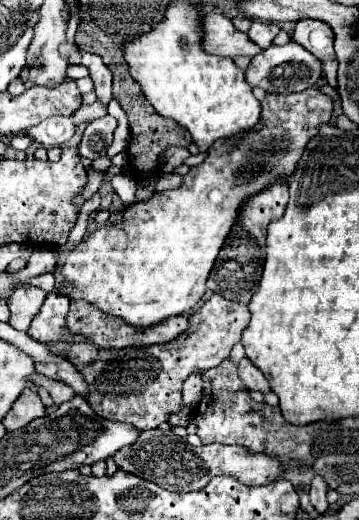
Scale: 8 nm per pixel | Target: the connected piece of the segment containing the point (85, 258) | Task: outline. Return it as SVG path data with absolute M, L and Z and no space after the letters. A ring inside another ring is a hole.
M311 87L311 89L305 89L305 91L301 91L301 93L267 95L267 99L261 101L261 107L263 107L263 111L261 111L261 121L265 121L265 125L261 127L261 131L257 131L257 133L253 133L253 135L245 135L241 141L215 141L215 143L211 145L209 155L205 157L205 161L203 161L201 165L197 165L197 167L191 167L189 173L183 177L183 185L181 185L181 187L177 187L177 189L173 189L173 191L155 193L149 201L133 203L133 205L129 205L129 207L123 211L123 221L121 221L121 223L115 223L115 225L111 225L111 227L109 227L109 225L103 225L103 227L91 231L91 233L67 255L67 261L65 261L63 267L61 267L63 283L65 283L65 285L67 285L67 283L71 285L71 293L69 293L67 297L69 297L71 301L83 299L83 301L95 305L99 311L111 313L111 315L123 319L127 325L131 325L131 327L135 327L135 329L149 329L149 327L155 327L155 325L167 321L169 317L177 317L177 315L187 313L189 309L193 309L193 307L201 301L201 297L203 297L203 293L205 293L205 289L207 289L207 287L205 287L205 281L207 281L207 277L209 277L209 271L211 271L211 267L213 267L213 263L215 263L215 259L217 259L217 253L219 253L219 249L221 249L225 237L229 235L229 231L231 231L231 227L233 227L233 223L235 223L239 205L241 205L249 195L253 195L253 193L261 191L263 187L267 187L275 177L287 177L287 175L291 175L291 173L295 171L295 165L297 165L297 161L299 161L299 157L301 157L301 153L303 153L307 141L309 141L313 135L317 135L317 127L319 127L321 123L329 123L331 111L333 111L333 101L331 101L331 97L327 97L325 93L321 93L319 89L313 89L313 87Z

